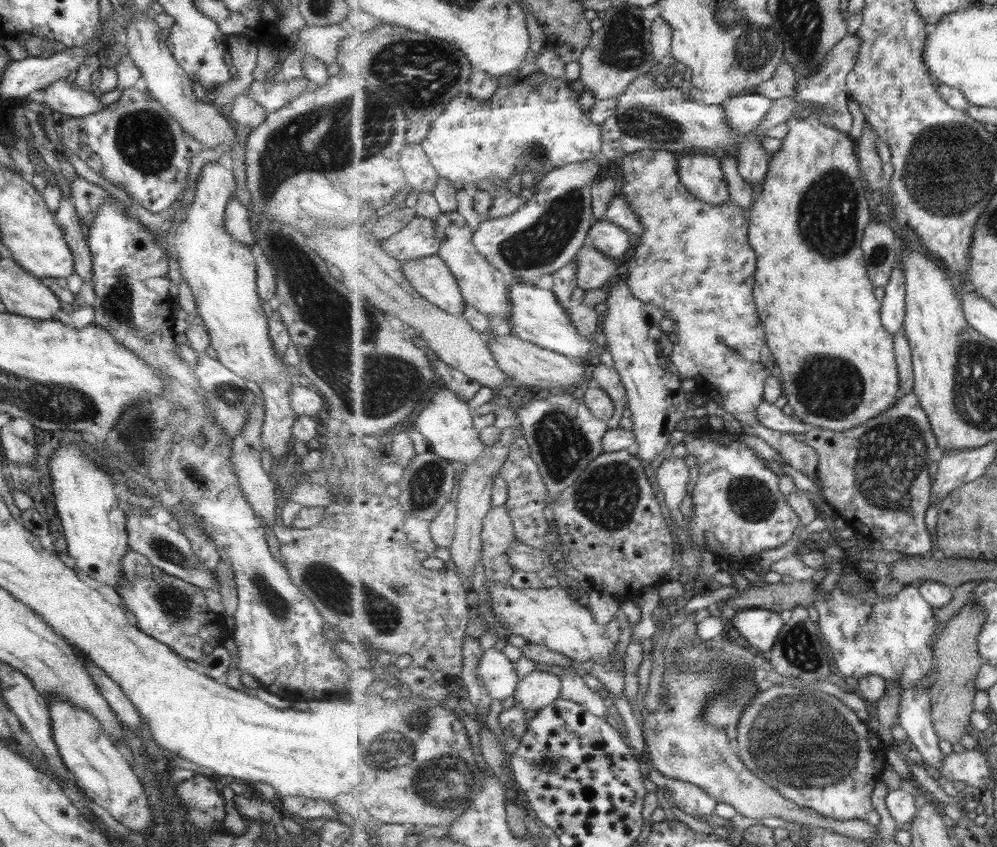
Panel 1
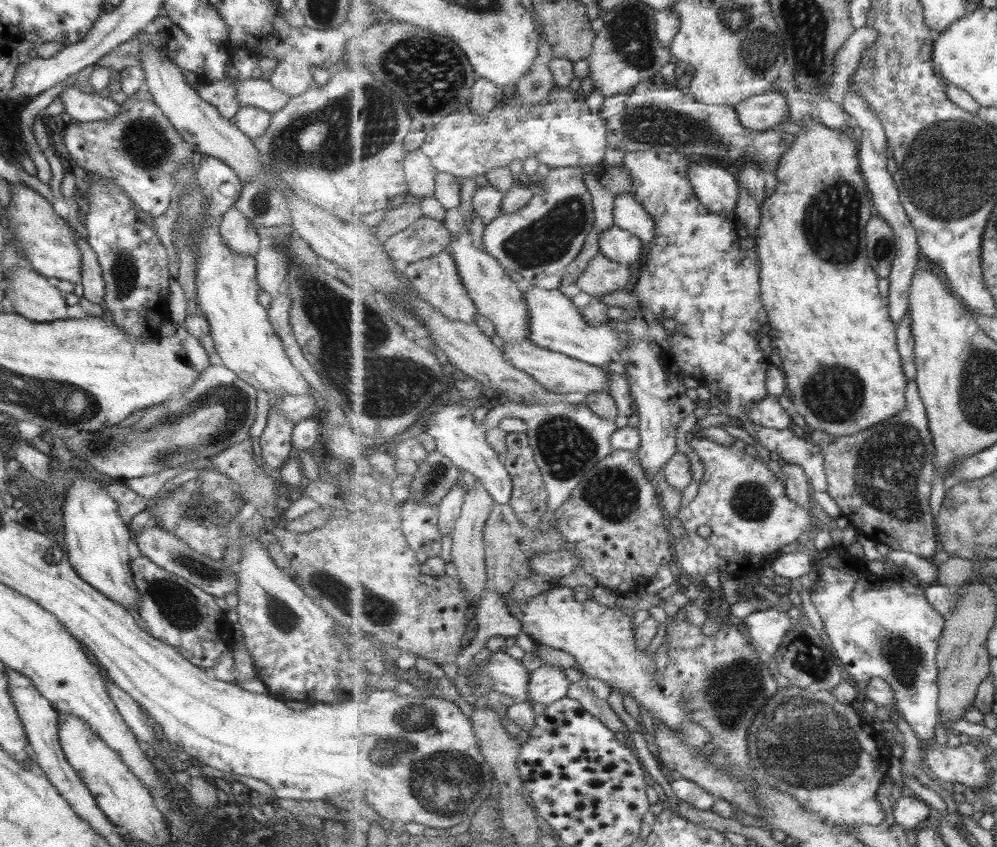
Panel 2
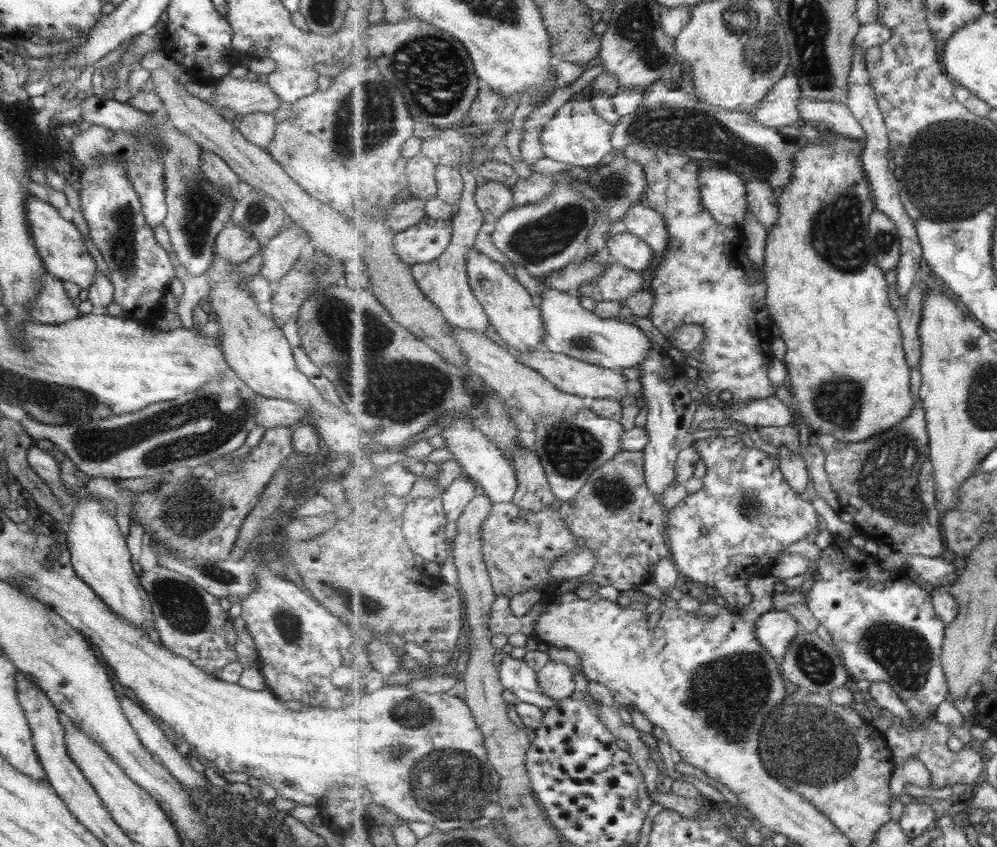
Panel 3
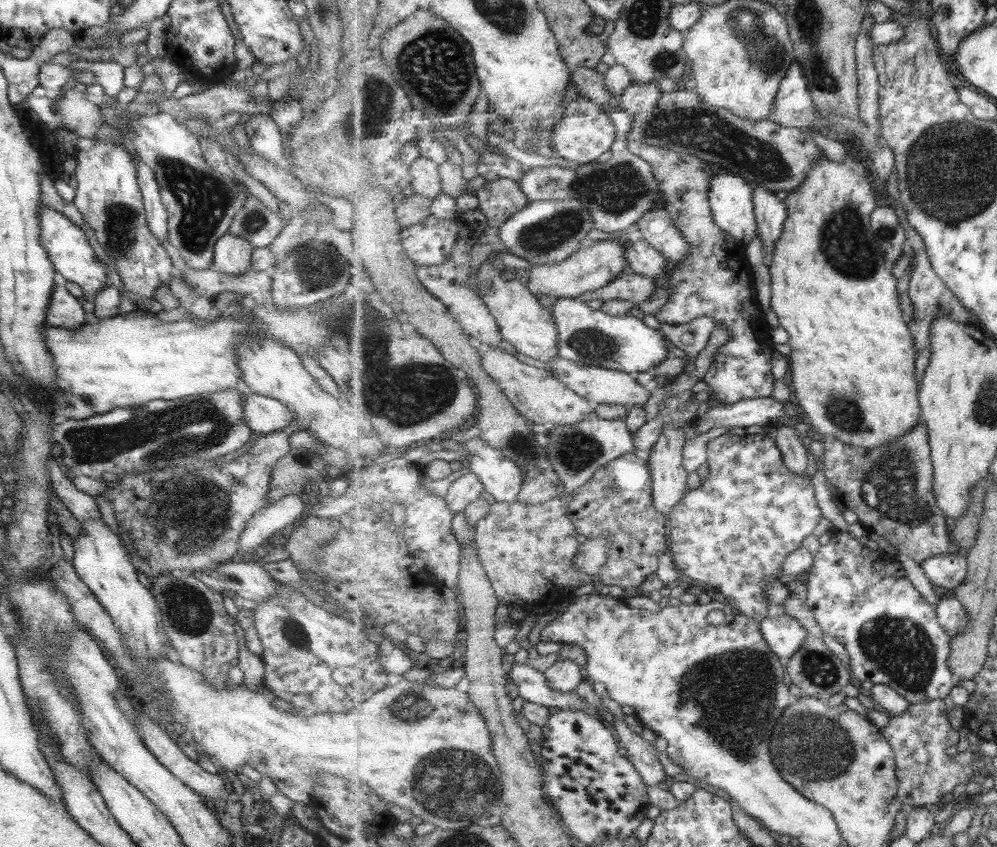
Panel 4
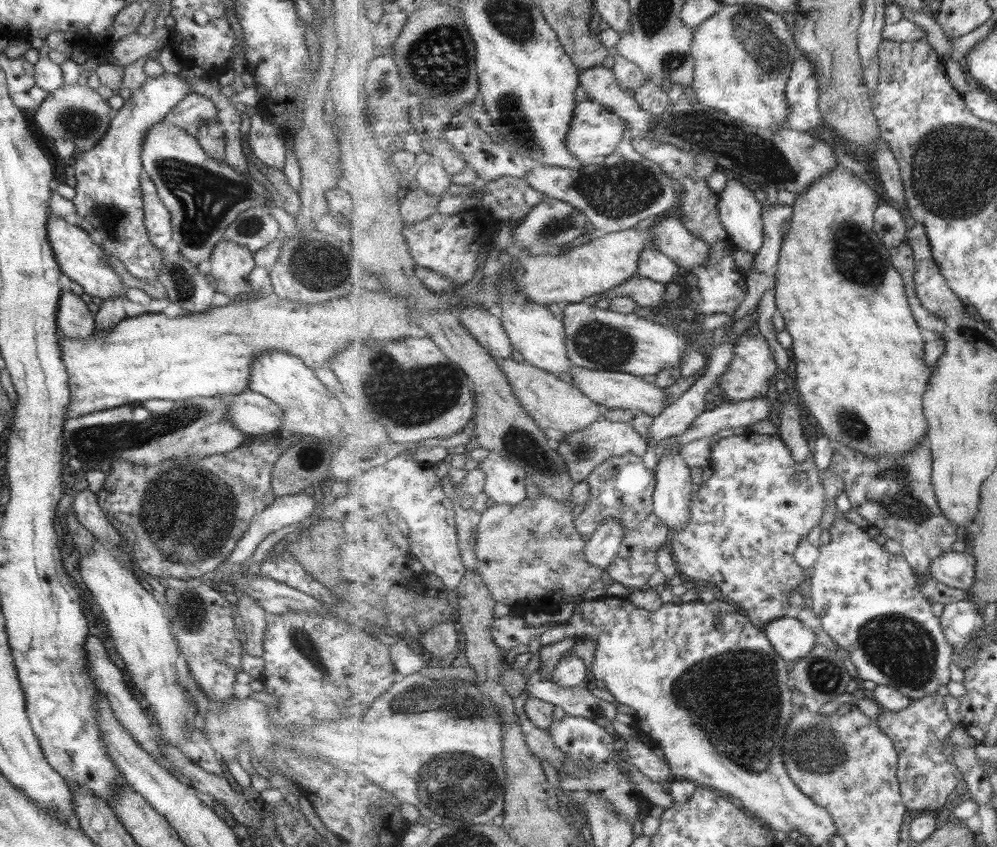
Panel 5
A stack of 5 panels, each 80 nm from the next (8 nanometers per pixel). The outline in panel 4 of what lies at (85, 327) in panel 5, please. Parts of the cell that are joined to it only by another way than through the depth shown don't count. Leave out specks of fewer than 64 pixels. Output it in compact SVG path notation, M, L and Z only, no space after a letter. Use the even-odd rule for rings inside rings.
M60 274L53 275L51 294L44 312L44 324L49 327L76 329L88 318L78 299L65 289L65 281Z

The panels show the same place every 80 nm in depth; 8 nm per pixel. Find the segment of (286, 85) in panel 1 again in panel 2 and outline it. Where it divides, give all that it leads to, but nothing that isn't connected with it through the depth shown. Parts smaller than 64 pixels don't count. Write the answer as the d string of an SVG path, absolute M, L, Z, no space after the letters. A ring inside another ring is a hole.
M260 79L238 81L233 88L239 105L254 106L268 113L277 112L289 99L285 93L271 88L269 82Z

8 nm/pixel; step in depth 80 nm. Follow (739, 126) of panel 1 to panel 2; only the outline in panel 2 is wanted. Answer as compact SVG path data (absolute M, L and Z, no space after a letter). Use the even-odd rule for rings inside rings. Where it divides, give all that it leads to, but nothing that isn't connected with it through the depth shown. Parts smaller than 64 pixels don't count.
M774 90L767 93L763 93L759 96L752 96L750 99L743 100L742 103L736 104L734 109L739 113L739 120L742 124L745 124L747 128L753 128L755 130L768 130L773 127L777 127L785 118L787 112L790 114L790 106L787 97L782 90Z

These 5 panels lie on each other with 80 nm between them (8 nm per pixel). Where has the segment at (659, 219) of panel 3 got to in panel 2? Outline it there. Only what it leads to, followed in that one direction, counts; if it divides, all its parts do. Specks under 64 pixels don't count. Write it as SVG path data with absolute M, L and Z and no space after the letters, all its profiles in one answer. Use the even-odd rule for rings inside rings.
M631 192L617 195L614 208L615 224L619 228L629 230L643 238L648 245L652 245L657 232L655 217L645 211L645 207Z

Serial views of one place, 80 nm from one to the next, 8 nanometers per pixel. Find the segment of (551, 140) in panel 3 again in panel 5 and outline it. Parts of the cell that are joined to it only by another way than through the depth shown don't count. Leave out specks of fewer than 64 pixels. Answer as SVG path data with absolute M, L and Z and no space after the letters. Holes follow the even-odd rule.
M581 96L576 104L574 119L570 124L566 143L569 150L583 162L599 161L611 156L617 150L617 144L623 140L623 132L626 131L627 122L616 112L611 111L599 101L593 101Z

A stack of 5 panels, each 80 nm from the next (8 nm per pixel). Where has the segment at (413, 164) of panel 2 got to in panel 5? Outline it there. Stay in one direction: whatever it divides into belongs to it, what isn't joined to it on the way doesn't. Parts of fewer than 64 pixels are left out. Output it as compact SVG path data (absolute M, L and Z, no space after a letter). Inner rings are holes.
M429 156L426 162L418 167L414 178L414 186L421 187L431 195L448 194L451 186L451 174L447 172L439 157Z

